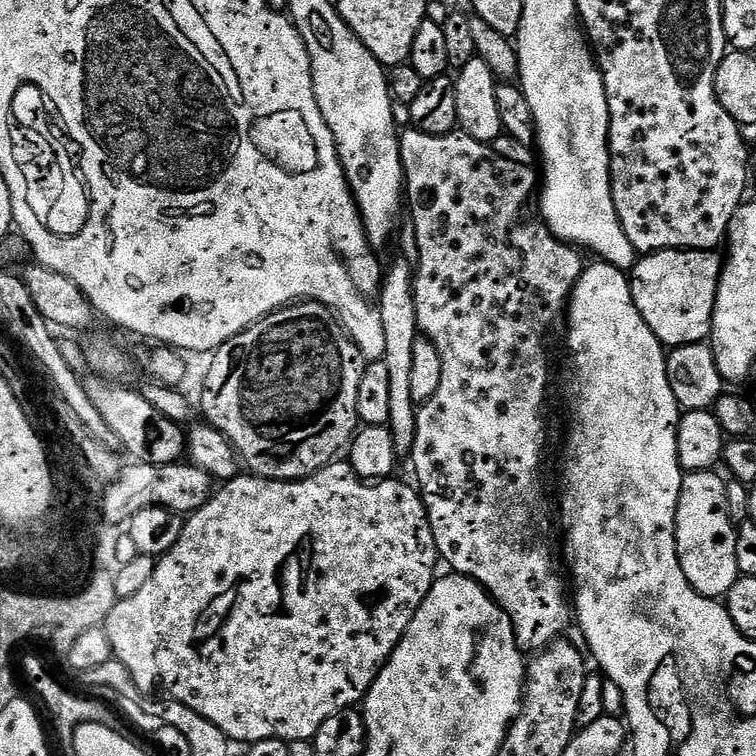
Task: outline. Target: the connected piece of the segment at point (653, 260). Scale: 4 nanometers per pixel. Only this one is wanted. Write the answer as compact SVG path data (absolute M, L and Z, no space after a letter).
M681 250L641 255L630 270L632 297L646 326L654 330L661 344L669 349L699 344L712 335L712 315L716 288L720 285L721 257L712 250Z

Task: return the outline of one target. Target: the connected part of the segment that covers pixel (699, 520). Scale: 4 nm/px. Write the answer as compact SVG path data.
M709 470L685 475L676 511L676 545L690 586L704 596L724 598L740 577L740 571L734 554L737 525L732 524L732 516L728 513L728 488L718 473Z

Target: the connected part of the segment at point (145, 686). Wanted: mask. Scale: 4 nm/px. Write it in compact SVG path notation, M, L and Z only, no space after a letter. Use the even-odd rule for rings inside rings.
M333 462L327 464L325 468L320 468L313 476L307 476L305 480L265 480L262 476L253 476L251 474L241 474L227 481L223 485L224 488L215 493L209 499L208 503L203 504L196 512L191 513L184 520L184 529L178 538L178 542L174 542L174 546L170 551L159 557L156 569L150 576L150 580L146 586L138 594L133 597L117 599L114 610L110 610L106 621L106 631L110 638L110 646L115 659L122 662L122 666L126 666L126 670L132 675L132 680L138 686L138 690L145 694L152 694L155 688L161 688L164 693L171 699L177 700L179 704L186 705L190 710L194 710L198 714L202 714L202 718L206 718L210 722L214 722L214 726L218 726L218 730L222 730L228 735L229 741L236 740L243 746L251 746L262 742L263 740L282 740L291 742L294 740L312 740L319 732L319 728L323 723L332 716L343 713L345 710L351 709L353 706L359 705L364 697L368 694L368 689L376 681L376 675L383 668L388 657L392 655L392 651L398 646L398 642L404 637L404 632L410 626L410 622L414 618L414 614L418 610L418 606L422 606L422 602L426 598L426 594L432 588L432 581L437 579L436 564L438 565L438 553L436 543L434 542L434 534L430 530L430 522L428 521L428 512L424 509L424 498L419 491L411 483L403 484L397 478L389 478L387 480L377 480L369 482L361 480L357 476L356 471L352 469L352 465L347 462Z

